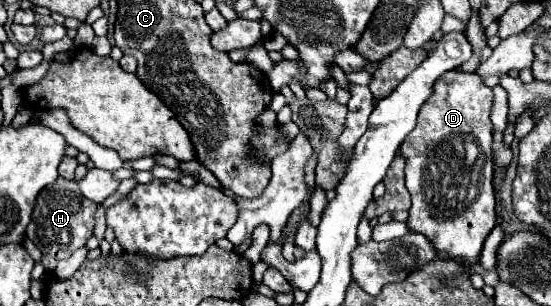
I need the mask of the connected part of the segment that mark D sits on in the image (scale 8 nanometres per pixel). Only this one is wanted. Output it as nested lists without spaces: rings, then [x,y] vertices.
[[[449,71],[445,75],[441,75],[441,79],[437,79],[437,87],[433,87],[433,95],[429,95],[429,103],[425,103],[425,107],[421,107],[421,115],[417,117],[417,127],[405,137],[405,143],[401,145],[401,153],[407,159],[407,167],[405,167],[405,177],[407,177],[407,189],[411,193],[411,209],[409,209],[409,221],[407,227],[413,233],[421,233],[425,235],[437,253],[447,255],[449,259],[459,259],[461,267],[465,273],[471,273],[471,265],[479,259],[483,243],[487,239],[487,235],[491,233],[491,229],[497,225],[497,215],[495,215],[495,191],[493,191],[493,161],[491,161],[491,143],[493,143],[493,123],[489,119],[491,113],[491,105],[493,105],[493,91],[481,81],[481,77],[477,77],[475,73],[463,73],[463,71]]]

